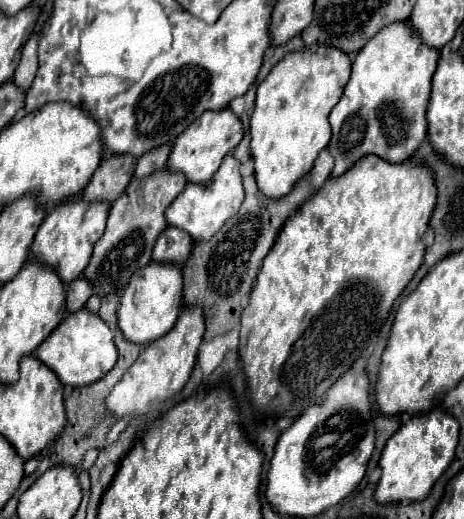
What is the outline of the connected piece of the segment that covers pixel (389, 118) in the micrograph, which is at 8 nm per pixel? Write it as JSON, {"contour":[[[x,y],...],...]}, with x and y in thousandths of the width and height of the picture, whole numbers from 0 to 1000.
{"contour":[[[838,46],[769,104],[756,154],[726,204],[713,212],[709,235],[718,266],[709,293],[722,304],[713,339],[735,339],[791,297],[813,297],[838,312],[873,312],[920,266],[920,193],[929,177],[929,146],[946,100],[916,92],[907,77],[890,77],[881,46]]]}

